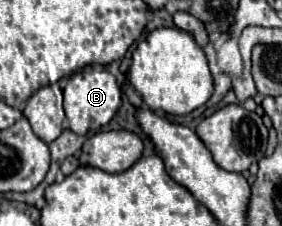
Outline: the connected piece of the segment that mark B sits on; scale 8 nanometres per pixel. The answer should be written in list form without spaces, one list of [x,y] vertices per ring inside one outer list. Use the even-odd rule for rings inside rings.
[[[84,67],[76,71],[68,83],[64,85],[64,111],[66,111],[66,125],[70,131],[78,135],[92,135],[98,133],[118,111],[122,97],[116,77],[100,67]]]

